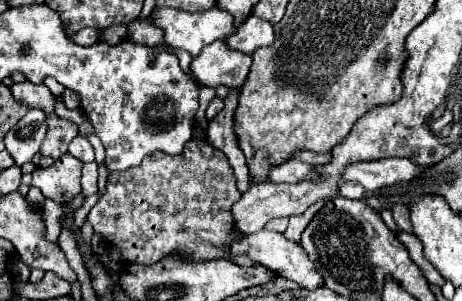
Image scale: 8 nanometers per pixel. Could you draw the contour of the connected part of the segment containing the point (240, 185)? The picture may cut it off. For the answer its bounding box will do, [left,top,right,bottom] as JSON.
[207,90,253,192]

